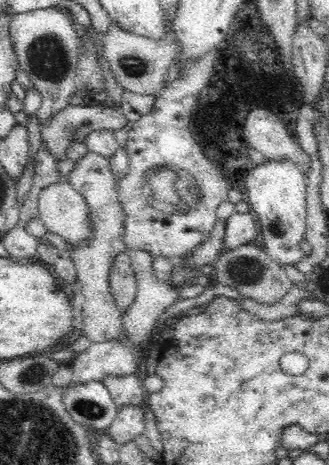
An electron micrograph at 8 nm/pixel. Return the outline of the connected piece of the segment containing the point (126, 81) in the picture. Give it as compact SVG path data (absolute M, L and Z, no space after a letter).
M166 22L167 33L162 40L152 40L122 30L112 23L110 30L103 36L104 57L110 66L112 77L126 91L142 96L160 96L168 85L168 69L178 55L176 35L171 29L172 22Z

